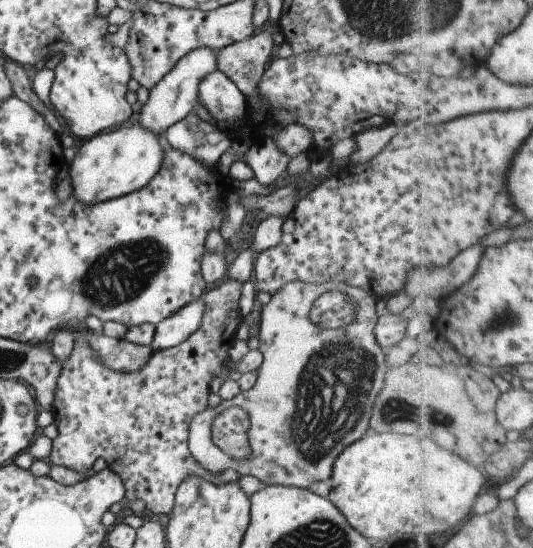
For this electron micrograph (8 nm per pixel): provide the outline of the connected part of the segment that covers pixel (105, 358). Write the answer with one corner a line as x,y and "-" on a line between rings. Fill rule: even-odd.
91,331
86,337
96,357
110,369
122,373
143,369
154,352
150,346
136,345
126,338
106,337

